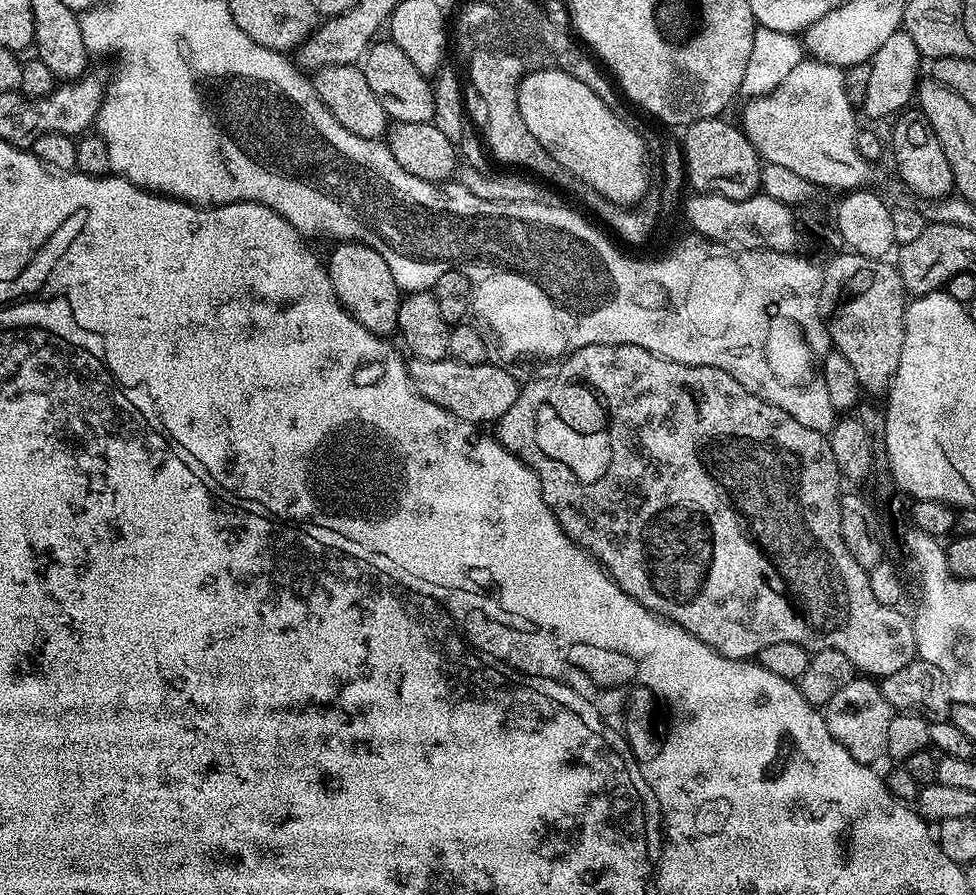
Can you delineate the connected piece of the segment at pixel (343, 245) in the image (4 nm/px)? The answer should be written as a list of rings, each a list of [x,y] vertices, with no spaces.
[[[340,242],[326,256],[328,277],[334,286],[334,294],[339,298],[341,306],[348,311],[357,322],[366,326],[368,332],[388,338],[397,331],[398,310],[402,299],[402,289],[394,282],[394,274],[390,274],[390,266],[378,250],[359,242]]]

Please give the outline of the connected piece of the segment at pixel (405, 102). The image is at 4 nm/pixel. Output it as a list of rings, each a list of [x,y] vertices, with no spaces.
[[[380,38],[368,45],[367,52],[362,57],[362,67],[366,74],[366,82],[370,90],[374,90],[374,98],[382,102],[382,110],[386,110],[389,121],[401,124],[402,122],[422,122],[431,124],[434,118],[434,94],[429,77],[424,76],[406,58],[402,50],[392,43],[391,39]]]

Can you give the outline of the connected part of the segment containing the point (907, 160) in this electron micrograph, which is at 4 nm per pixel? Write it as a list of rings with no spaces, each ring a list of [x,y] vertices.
[[[912,106],[899,113],[891,121],[891,124],[890,160],[892,156],[901,182],[914,195],[921,196],[924,202],[930,202],[949,195],[954,188],[950,162],[946,162],[942,142],[938,142],[938,134],[934,134],[934,126],[930,126],[930,122],[926,122],[926,114],[922,114],[919,107]]]

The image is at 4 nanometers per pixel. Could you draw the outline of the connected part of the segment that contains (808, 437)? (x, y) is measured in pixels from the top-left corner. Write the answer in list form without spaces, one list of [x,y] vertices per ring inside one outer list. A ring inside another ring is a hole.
[[[591,344],[571,353],[563,364],[572,374],[588,376],[594,384],[598,384],[612,406],[616,430],[612,436],[614,448],[610,448],[612,458],[608,472],[596,482],[578,482],[562,464],[546,460],[542,454],[538,454],[534,448],[536,440],[532,436],[534,416],[540,414],[540,408],[526,410],[515,401],[514,406],[510,406],[510,410],[506,410],[506,414],[502,414],[502,418],[495,425],[494,435],[503,448],[513,452],[519,460],[535,470],[536,477],[540,479],[542,494],[546,498],[546,506],[550,506],[550,510],[558,518],[564,533],[599,560],[614,583],[626,595],[649,608],[657,616],[694,634],[694,638],[706,642],[706,646],[710,646],[717,654],[731,660],[759,657],[760,652],[774,642],[798,642],[811,653],[831,648],[842,650],[842,654],[850,658],[853,669],[860,671],[861,668],[864,671],[861,673],[869,677],[883,678],[894,674],[894,670],[902,670],[902,666],[917,659],[911,619],[907,615],[904,617],[899,607],[882,606],[882,602],[874,598],[868,581],[868,569],[858,566],[858,562],[854,562],[854,554],[846,550],[840,521],[842,477],[838,462],[834,462],[834,450],[830,450],[830,442],[825,433],[810,430],[810,426],[802,426],[802,422],[790,418],[786,410],[750,394],[750,390],[734,382],[734,378],[730,378],[726,370],[718,370],[714,366],[690,366],[682,362],[670,362],[666,358],[650,354],[650,350],[642,350],[642,346]]]

